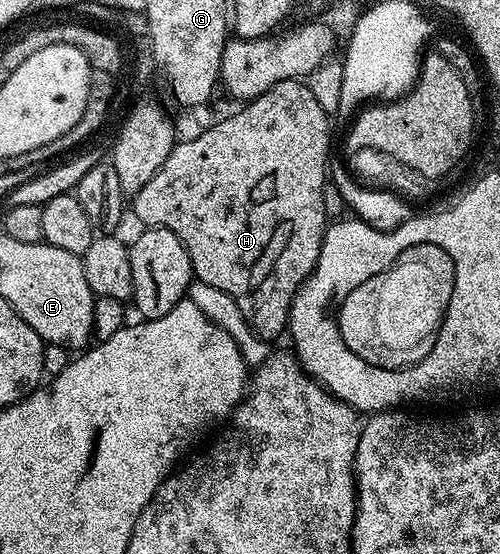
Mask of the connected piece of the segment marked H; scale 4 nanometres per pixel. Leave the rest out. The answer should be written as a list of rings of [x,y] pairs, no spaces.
[[[302,79],[277,82],[277,86],[273,86],[255,100],[246,101],[240,108],[243,108],[240,112],[217,121],[212,128],[197,133],[192,140],[180,139],[169,154],[169,158],[165,158],[161,170],[157,170],[157,174],[153,174],[153,178],[149,178],[149,182],[145,182],[143,189],[133,197],[133,204],[135,204],[135,216],[143,226],[167,228],[173,234],[177,234],[191,259],[194,279],[209,282],[209,286],[217,286],[217,290],[225,290],[225,294],[229,294],[229,298],[237,302],[237,310],[245,314],[253,331],[261,337],[272,338],[271,336],[277,335],[282,328],[284,331],[288,327],[293,298],[317,266],[317,258],[321,254],[323,245],[323,234],[329,227],[325,214],[323,188],[329,183],[329,157],[332,155],[330,154],[331,124],[327,121],[330,120],[328,112],[321,110],[317,98],[313,98],[310,83]]]

